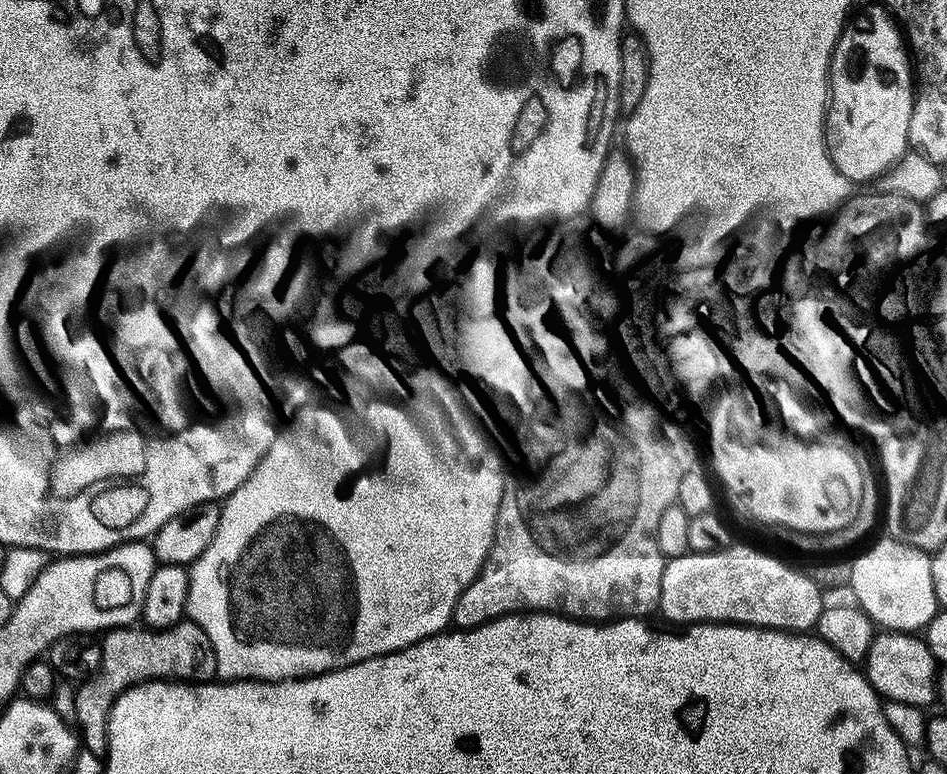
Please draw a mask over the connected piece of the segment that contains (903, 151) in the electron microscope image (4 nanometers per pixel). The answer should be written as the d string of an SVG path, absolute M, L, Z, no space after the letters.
M868 8L858 16L845 27L832 55L826 135L831 167L856 184L870 184L887 175L910 152L910 122L916 105L914 60L901 25L887 8Z

